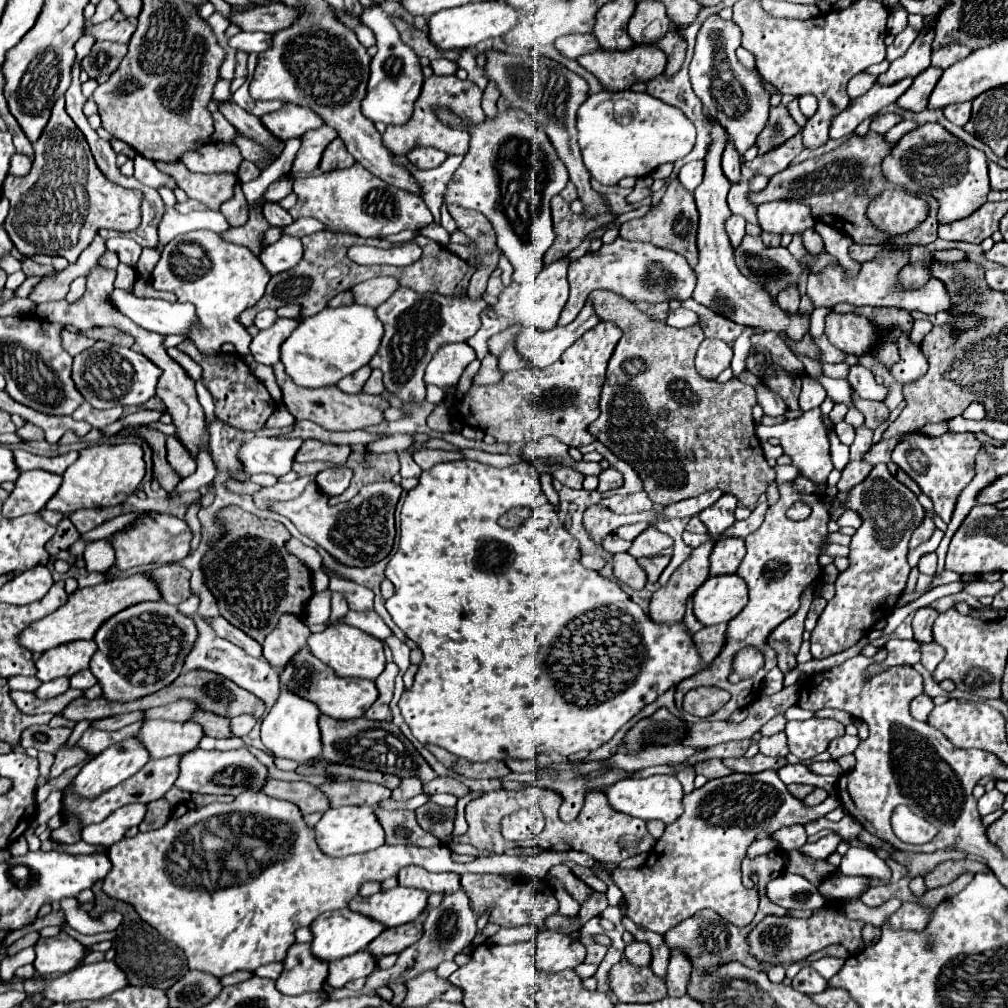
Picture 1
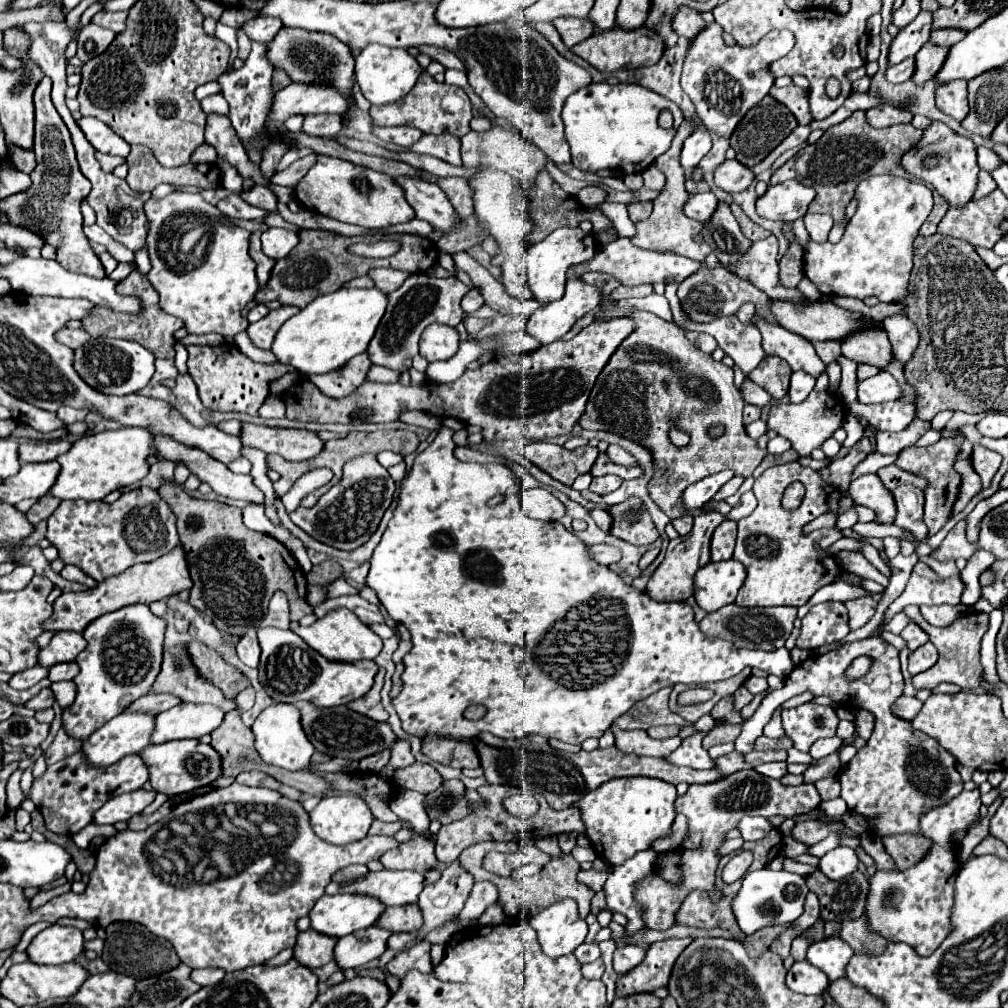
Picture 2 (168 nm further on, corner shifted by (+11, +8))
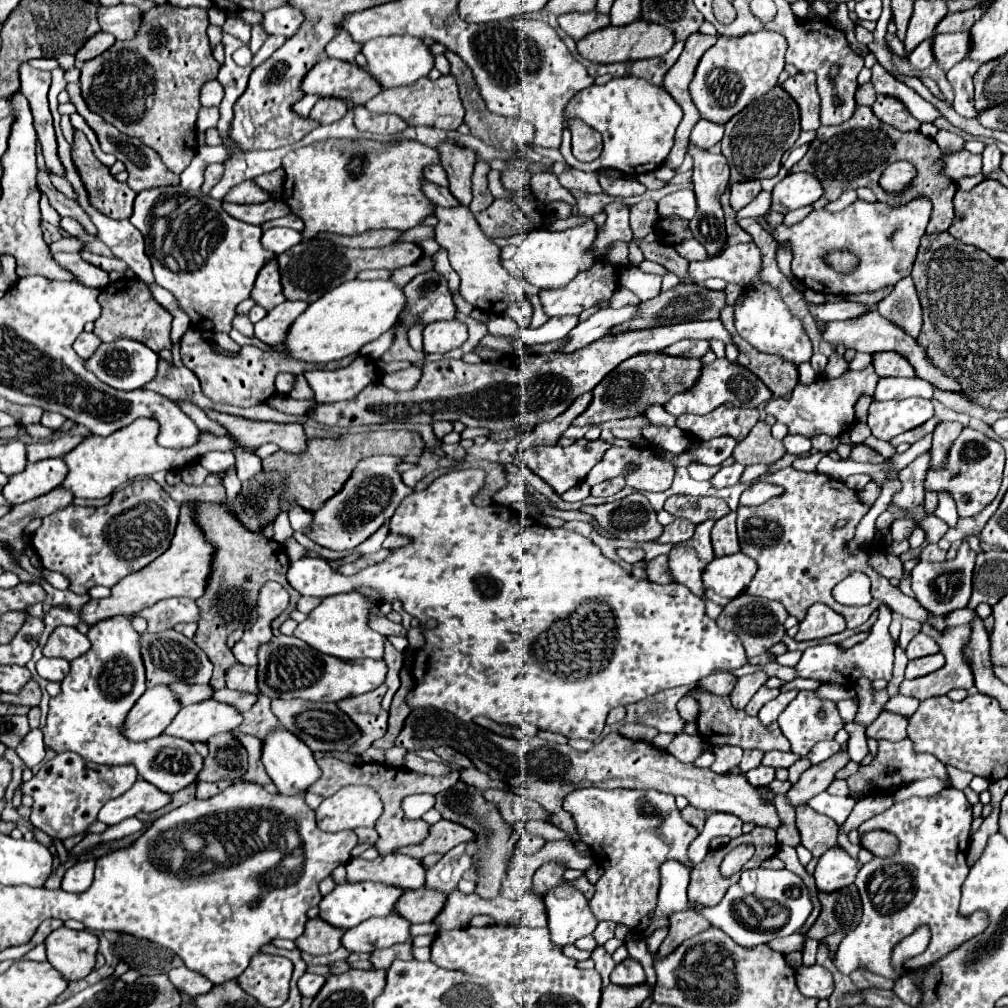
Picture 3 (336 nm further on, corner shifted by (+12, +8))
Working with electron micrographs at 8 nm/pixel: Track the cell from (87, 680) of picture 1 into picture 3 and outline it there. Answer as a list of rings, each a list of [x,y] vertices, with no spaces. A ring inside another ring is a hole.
[[[42,657],[36,663],[36,671],[38,671],[38,675],[42,679],[62,681],[66,677],[66,673],[70,671],[70,663],[64,661],[64,659],[48,659],[48,657]]]

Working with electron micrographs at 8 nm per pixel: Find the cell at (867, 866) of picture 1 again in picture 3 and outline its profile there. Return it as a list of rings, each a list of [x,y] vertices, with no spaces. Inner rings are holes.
[[[844,849],[826,851],[814,871],[814,881],[820,893],[834,893],[836,889],[844,889],[854,883],[858,873],[858,863]]]

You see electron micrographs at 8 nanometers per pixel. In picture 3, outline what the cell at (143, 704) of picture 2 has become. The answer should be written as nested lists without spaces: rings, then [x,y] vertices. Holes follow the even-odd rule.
[[[174,683],[172,691],[178,695],[182,705],[200,703],[204,699],[212,697],[212,685],[188,685],[188,683]]]

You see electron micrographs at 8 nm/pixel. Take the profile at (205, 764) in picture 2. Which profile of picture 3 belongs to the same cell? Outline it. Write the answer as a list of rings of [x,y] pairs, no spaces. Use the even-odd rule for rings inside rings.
[[[128,617],[104,619],[90,627],[88,639],[92,643],[90,651],[70,663],[70,673],[60,683],[62,691],[56,697],[52,697],[48,703],[48,717],[46,717],[46,725],[42,727],[46,749],[52,749],[56,753],[72,751],[82,755],[86,761],[92,761],[98,765],[134,765],[142,779],[156,785],[164,793],[176,793],[188,787],[190,783],[194,783],[198,771],[202,769],[202,757],[194,751],[194,743],[188,743],[184,739],[176,739],[164,733],[156,739],[136,743],[136,741],[128,741],[128,737],[124,737],[122,733],[130,707],[146,691],[146,675],[144,675],[144,665],[142,665],[140,645],[138,645],[140,635],[132,629],[130,619]]]

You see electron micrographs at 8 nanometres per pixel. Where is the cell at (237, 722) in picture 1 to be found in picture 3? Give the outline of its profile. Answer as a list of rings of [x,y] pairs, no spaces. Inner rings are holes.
[[[234,663],[226,671],[226,687],[228,689],[238,689],[238,691],[248,691],[248,693],[258,693],[256,667]]]

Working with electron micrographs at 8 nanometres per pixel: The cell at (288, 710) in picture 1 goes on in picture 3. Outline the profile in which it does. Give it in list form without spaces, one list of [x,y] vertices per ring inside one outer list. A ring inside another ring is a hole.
[[[278,729],[268,739],[264,739],[262,763],[280,795],[290,795],[290,797],[304,795],[308,791],[308,787],[312,783],[316,783],[320,777],[320,767],[316,765],[312,751],[298,737],[288,733],[286,729]]]

